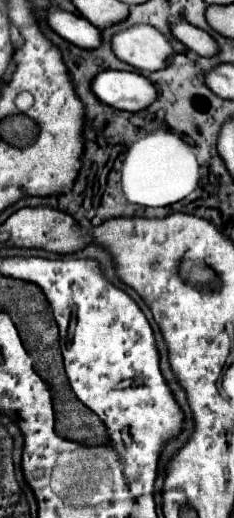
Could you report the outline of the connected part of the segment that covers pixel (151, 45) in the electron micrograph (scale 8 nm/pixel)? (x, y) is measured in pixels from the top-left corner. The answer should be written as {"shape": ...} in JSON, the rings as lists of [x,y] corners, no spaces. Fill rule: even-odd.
{"shape":[[[131,26],[111,40],[113,52],[123,62],[135,66],[137,70],[161,70],[169,64],[173,54],[171,42],[153,26]]]}

